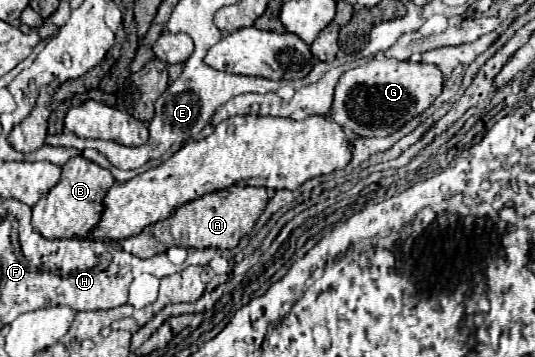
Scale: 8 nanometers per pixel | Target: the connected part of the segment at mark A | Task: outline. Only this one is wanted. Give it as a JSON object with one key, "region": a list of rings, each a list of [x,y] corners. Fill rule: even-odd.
{"region":[[[232,185],[228,189],[220,189],[214,193],[206,193],[182,207],[178,207],[174,217],[168,217],[164,221],[158,221],[154,225],[144,227],[140,235],[116,241],[124,251],[146,259],[154,257],[158,253],[164,253],[170,247],[216,247],[216,249],[234,249],[240,241],[240,237],[248,235],[260,213],[266,209],[268,203],[268,189],[266,187],[242,187]]]}

